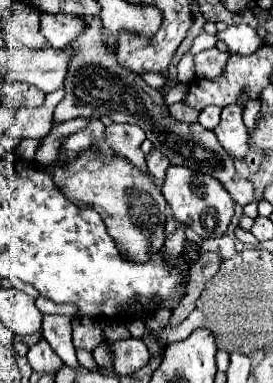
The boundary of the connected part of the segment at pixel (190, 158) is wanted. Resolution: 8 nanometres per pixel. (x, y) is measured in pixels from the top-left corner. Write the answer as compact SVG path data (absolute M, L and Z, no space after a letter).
M85 19L89 23L89 31L81 35L81 39L73 41L73 49L77 55L73 55L73 63L69 65L69 75L65 79L65 99L55 107L55 121L67 121L75 117L91 117L93 113L99 113L101 117L109 117L115 123L135 123L139 125L147 139L153 143L157 151L161 151L173 165L183 165L193 171L201 171L207 175L213 175L223 183L231 199L245 207L255 201L255 187L251 181L237 175L233 167L233 159L225 149L219 145L213 131L201 127L199 123L181 123L171 117L165 99L159 89L149 87L143 79L139 79L137 73L125 71L117 63L115 51L107 49L103 43L103 31L101 23L97 19Z

